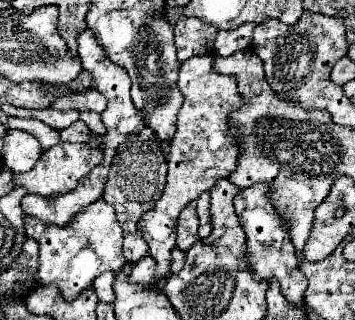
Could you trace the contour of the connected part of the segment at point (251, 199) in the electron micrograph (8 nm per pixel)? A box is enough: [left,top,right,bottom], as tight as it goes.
[235,182,307,304]

